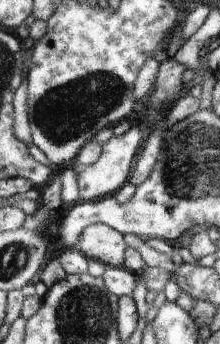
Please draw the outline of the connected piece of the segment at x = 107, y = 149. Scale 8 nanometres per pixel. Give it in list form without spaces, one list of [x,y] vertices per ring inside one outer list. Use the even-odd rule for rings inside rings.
[[[133,126],[128,132],[121,136],[113,135],[102,145],[102,152],[99,160],[89,166],[78,166],[75,164],[71,171],[76,175],[79,202],[93,202],[105,196],[114,195],[123,184],[127,183],[133,159],[137,158],[136,153],[143,145],[141,130]]]

